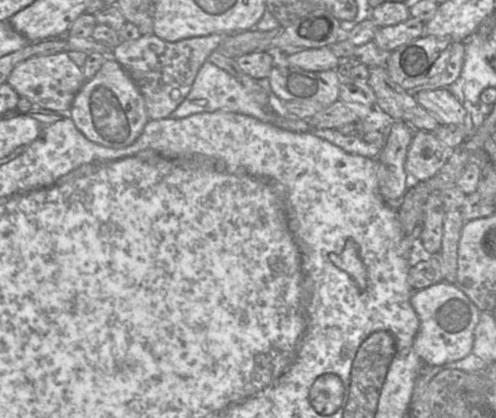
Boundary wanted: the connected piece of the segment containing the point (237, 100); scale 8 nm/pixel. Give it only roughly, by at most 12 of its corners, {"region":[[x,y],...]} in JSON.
{"region":[[206,60],[191,90],[170,114],[235,112],[266,123],[263,110],[245,87]]}

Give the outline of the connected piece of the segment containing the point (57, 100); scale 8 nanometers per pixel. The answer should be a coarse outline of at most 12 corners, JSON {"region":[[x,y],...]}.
{"region":[[63,51],[18,64],[6,82],[41,109],[67,113],[85,83]]}

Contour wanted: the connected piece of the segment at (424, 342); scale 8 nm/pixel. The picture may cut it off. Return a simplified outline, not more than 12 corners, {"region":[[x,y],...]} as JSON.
{"region":[[455,284],[415,290],[413,346],[440,366],[471,353],[480,310]]}

